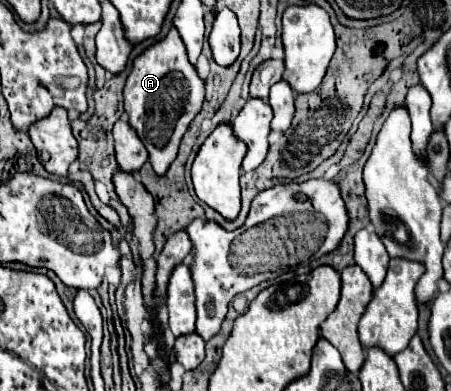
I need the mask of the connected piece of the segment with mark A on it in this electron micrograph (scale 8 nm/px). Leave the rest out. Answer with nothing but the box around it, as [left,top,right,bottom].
[124,27,206,175]

